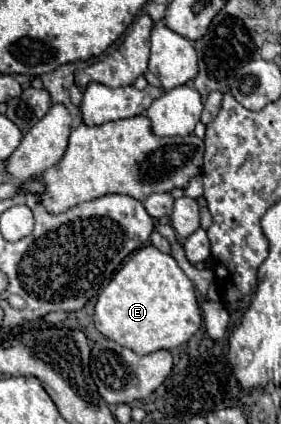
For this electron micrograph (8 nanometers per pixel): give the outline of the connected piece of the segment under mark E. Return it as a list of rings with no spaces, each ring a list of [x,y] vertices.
[[[145,245],[145,247],[137,249],[135,253],[131,253],[127,257],[125,265],[117,271],[117,275],[114,275],[113,279],[99,291],[93,321],[95,321],[97,331],[101,331],[107,339],[135,351],[137,355],[149,355],[159,349],[173,351],[175,347],[185,345],[189,341],[189,337],[201,325],[201,309],[197,303],[195,287],[193,287],[191,279],[181,271],[177,261],[167,253],[161,253],[153,245]]]

